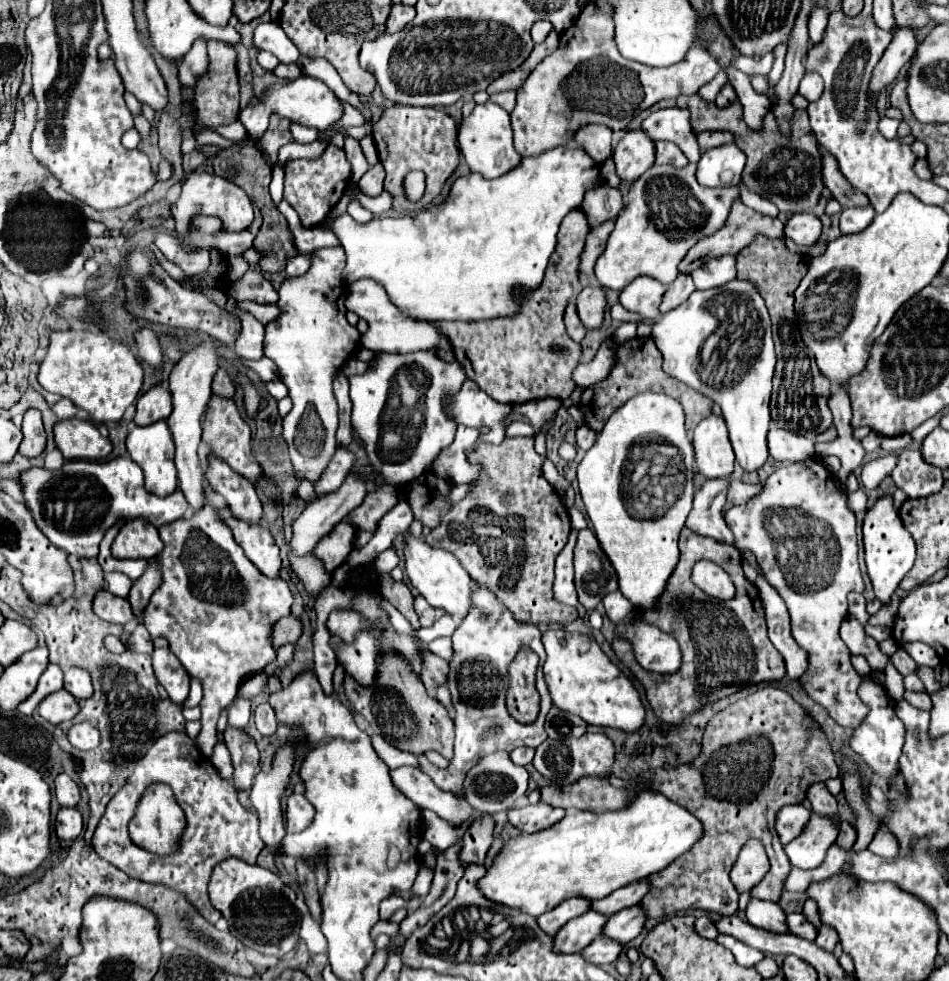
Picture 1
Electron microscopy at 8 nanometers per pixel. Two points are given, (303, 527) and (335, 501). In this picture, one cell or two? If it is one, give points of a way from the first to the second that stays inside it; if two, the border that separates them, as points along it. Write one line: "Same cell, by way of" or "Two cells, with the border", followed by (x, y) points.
Same cell, by way of (321, 514)

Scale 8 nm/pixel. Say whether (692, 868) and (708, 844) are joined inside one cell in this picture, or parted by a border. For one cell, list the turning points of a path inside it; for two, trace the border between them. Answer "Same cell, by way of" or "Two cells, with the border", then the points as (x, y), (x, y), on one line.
Same cell, by way of (699, 858)

